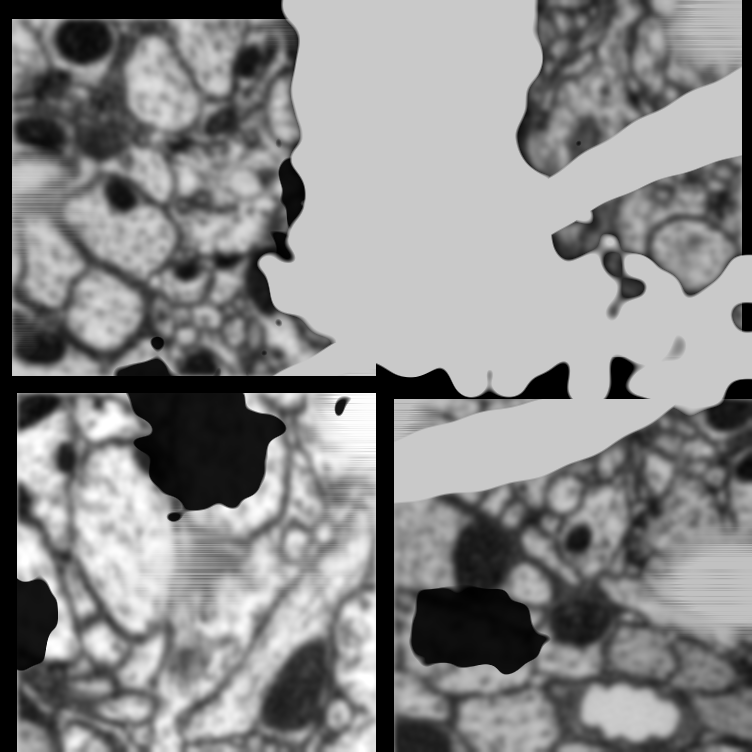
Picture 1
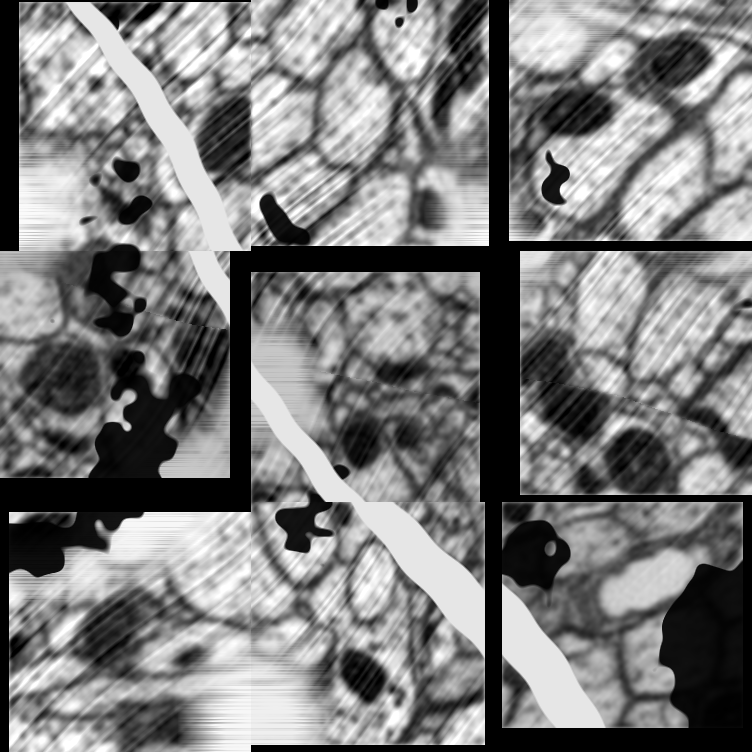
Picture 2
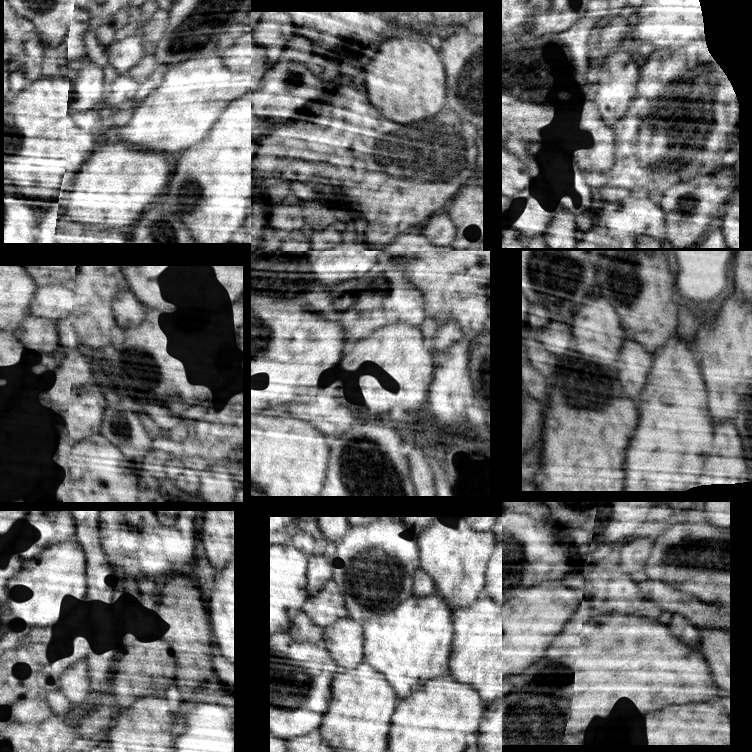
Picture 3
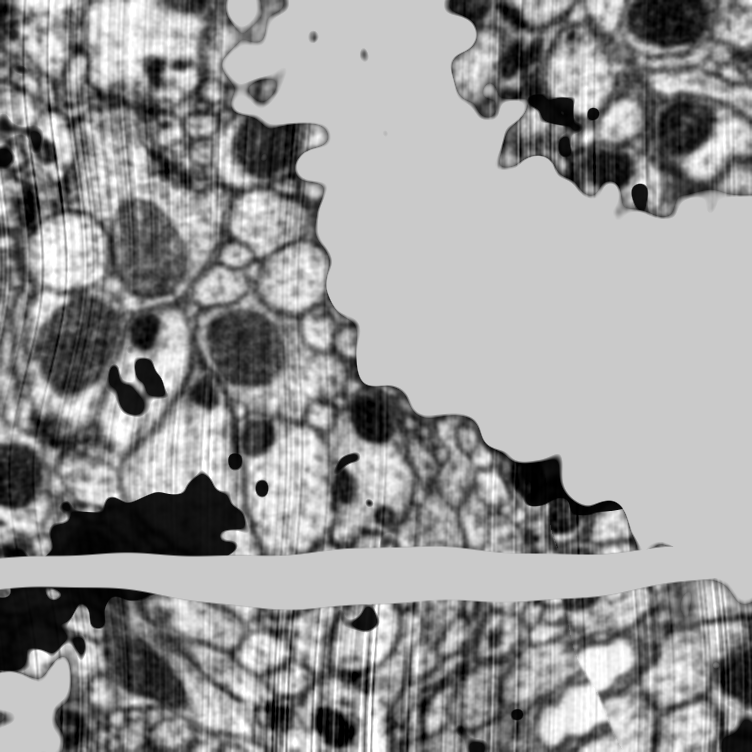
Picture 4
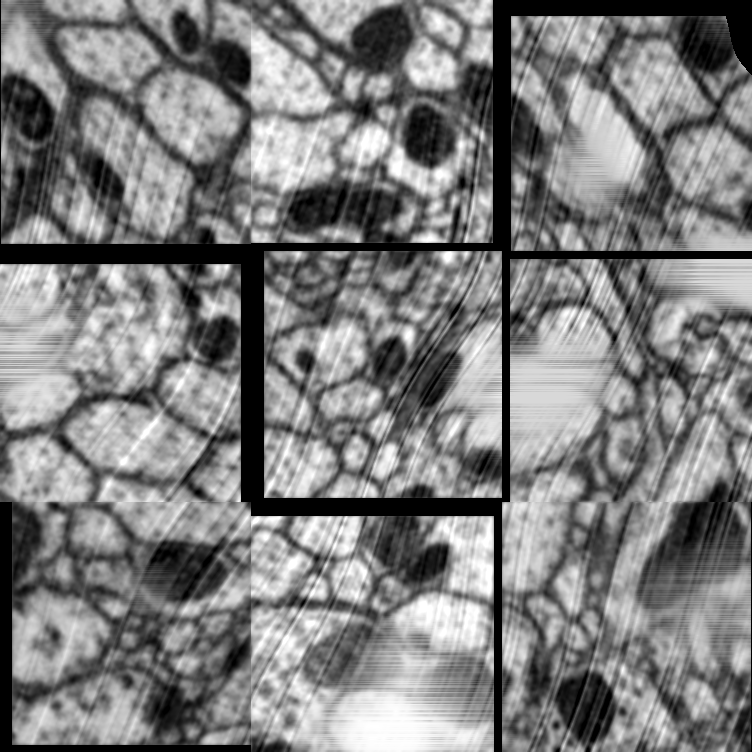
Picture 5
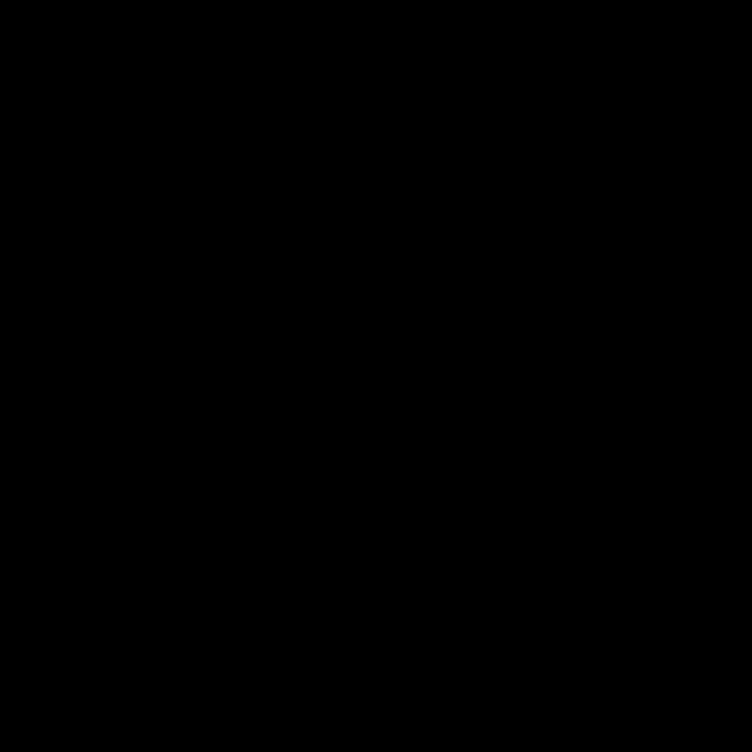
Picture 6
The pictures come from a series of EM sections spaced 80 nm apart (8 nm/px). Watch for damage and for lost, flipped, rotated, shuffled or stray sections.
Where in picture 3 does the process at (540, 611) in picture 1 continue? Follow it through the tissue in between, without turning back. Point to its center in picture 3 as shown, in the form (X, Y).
(635, 361)

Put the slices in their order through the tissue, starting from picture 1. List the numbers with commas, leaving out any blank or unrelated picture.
1, 5, 3, 4, 2

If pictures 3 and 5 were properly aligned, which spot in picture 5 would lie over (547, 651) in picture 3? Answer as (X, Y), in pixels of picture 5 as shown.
(449, 584)

